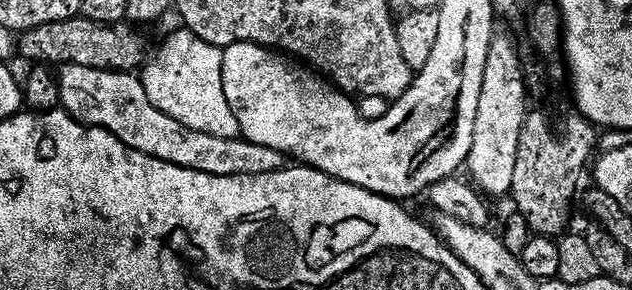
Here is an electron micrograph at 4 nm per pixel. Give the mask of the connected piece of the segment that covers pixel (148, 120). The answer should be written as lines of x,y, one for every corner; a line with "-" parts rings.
62,65
59,69
59,84
61,86
60,108
81,122
86,127
105,129
111,135
118,137
130,150
134,149
148,157
154,157
168,165
178,165
191,171
206,173
212,177
234,177
235,175
267,175
278,173
286,168
287,158
285,154
275,151
271,147
259,147
255,143
244,139
232,141
231,139
219,139
215,135
203,135
199,131
191,131
183,127
183,123
175,123
171,115
163,115
151,99
147,99
147,91
143,87
140,76
133,73
112,73
111,71
99,71
95,67
75,67
74,65

